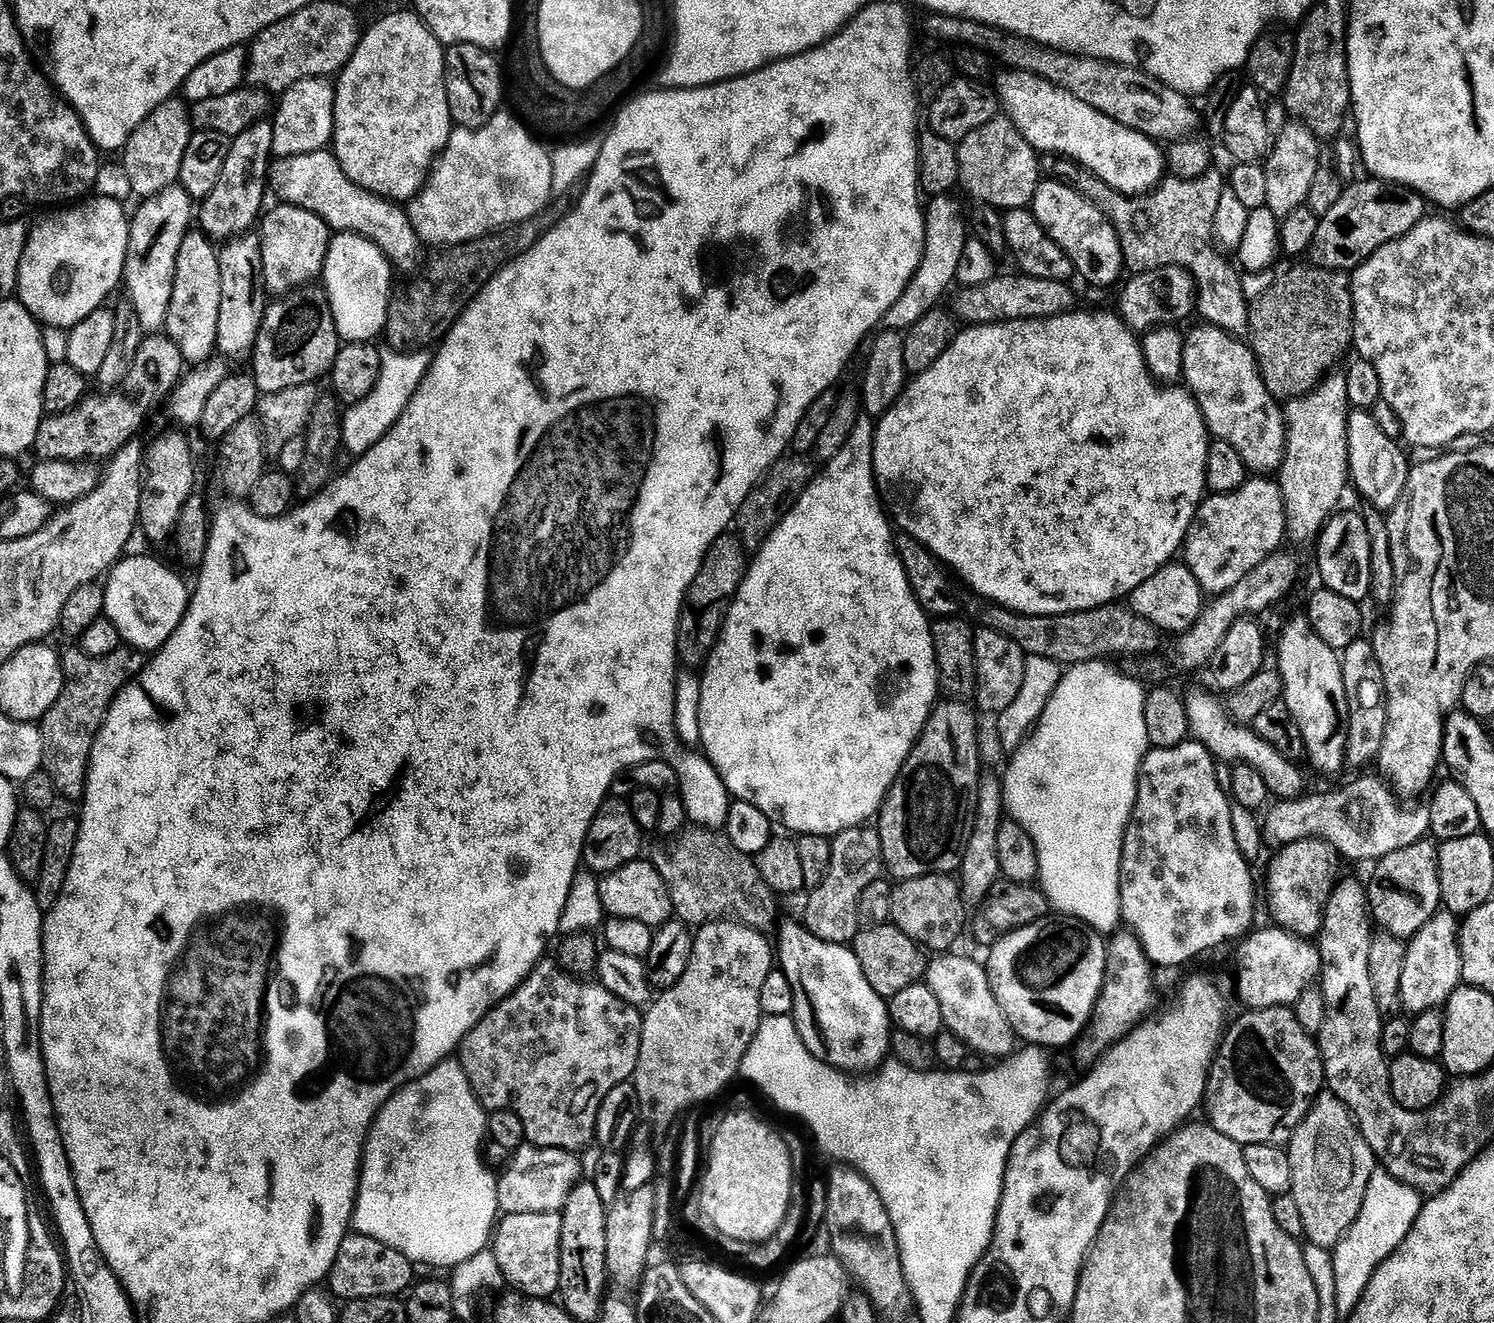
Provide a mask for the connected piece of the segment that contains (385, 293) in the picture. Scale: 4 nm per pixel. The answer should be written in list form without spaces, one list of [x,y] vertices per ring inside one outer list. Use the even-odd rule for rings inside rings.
[[[336,232],[333,235],[324,263],[322,287],[328,293],[330,306],[338,309],[338,323],[345,333],[360,332],[363,328],[372,332],[379,324],[380,327],[387,325],[388,306],[394,299],[392,272],[392,261],[373,240],[357,232]],[[363,308],[368,317],[364,317]]]

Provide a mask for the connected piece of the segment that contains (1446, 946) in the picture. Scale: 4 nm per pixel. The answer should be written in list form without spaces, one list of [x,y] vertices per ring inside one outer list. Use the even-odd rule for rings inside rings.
[[[1440,910],[1433,913],[1430,922],[1409,940],[1403,960],[1400,1005],[1410,1016],[1443,1007],[1461,985],[1461,958],[1459,946],[1459,919],[1455,913]]]

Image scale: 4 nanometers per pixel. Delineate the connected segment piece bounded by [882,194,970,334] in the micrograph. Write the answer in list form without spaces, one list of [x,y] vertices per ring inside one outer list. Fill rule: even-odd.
[[[945,194],[932,196],[930,202],[927,201],[924,210],[924,257],[902,298],[898,298],[898,302],[894,302],[890,310],[886,310],[882,321],[885,329],[901,334],[907,332],[910,326],[914,326],[914,322],[918,322],[918,318],[937,307],[944,295],[949,295],[948,287],[951,284],[957,283],[958,262],[962,262],[962,250],[966,250],[966,242],[970,238],[970,220],[966,212],[964,216],[963,206],[954,197],[955,195]]]

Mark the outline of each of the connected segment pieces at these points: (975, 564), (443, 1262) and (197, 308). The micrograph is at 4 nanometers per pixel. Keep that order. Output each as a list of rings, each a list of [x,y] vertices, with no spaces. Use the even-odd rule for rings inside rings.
[[[1080,311],[1063,312],[1060,316],[1047,316],[1039,320],[999,320],[997,324],[977,324],[957,331],[956,337],[953,338],[951,346],[944,351],[942,358],[938,358],[938,362],[934,362],[934,366],[930,366],[930,370],[919,373],[907,385],[906,391],[901,394],[894,407],[885,416],[876,420],[876,434],[872,438],[872,465],[876,471],[878,487],[883,499],[890,505],[891,515],[894,517],[899,531],[909,532],[911,536],[918,538],[918,542],[922,542],[922,546],[930,549],[936,555],[937,560],[951,569],[957,577],[960,575],[974,591],[985,596],[985,601],[1001,604],[1012,612],[1019,612],[1021,616],[1061,616],[1071,612],[1094,610],[1098,606],[1115,604],[1131,597],[1132,592],[1138,590],[1138,586],[1142,586],[1142,582],[1146,582],[1146,578],[1154,575],[1156,571],[1175,557],[1172,556],[1175,552],[1177,555],[1183,549],[1184,541],[1188,539],[1188,531],[1194,522],[1196,512],[1200,509],[1206,496],[1206,458],[1208,457],[1210,433],[1207,425],[1204,424],[1204,416],[1200,412],[1200,407],[1196,405],[1195,396],[1188,391],[1187,387],[1161,386],[1156,382],[1152,382],[1152,385],[1120,384],[1116,388],[1116,375],[1119,372],[1141,371],[1143,373],[1145,371],[1146,365],[1141,345],[1132,329],[1115,311],[1112,311],[1113,313]]]
[[[459,1059],[443,1060],[424,1076],[405,1084],[376,1115],[372,1131],[368,1133],[368,1143],[364,1145],[364,1163],[360,1165],[360,1192],[394,1192],[394,1184],[406,1184],[404,1178],[408,1178],[402,1210],[386,1212],[386,1208],[380,1206],[379,1211],[366,1204],[370,1210],[366,1210],[366,1214],[355,1212],[352,1228],[367,1236],[376,1236],[378,1242],[386,1242],[386,1246],[394,1246],[394,1250],[406,1254],[416,1266],[433,1264],[436,1268],[451,1270],[466,1262],[466,1258],[474,1258],[474,1254],[485,1251],[494,1235],[500,1212],[497,1173],[492,1173],[480,1157],[480,1143],[485,1140],[486,1109],[474,1094]],[[402,1146],[408,1146],[408,1152],[404,1152],[408,1154],[408,1160],[406,1156],[402,1158]]]
[[[189,230],[186,238],[182,238],[182,246],[178,250],[174,290],[170,298],[170,310],[166,314],[164,328],[166,334],[182,350],[185,361],[197,366],[213,359],[218,344],[218,316],[222,314],[222,274],[220,273],[220,253],[217,245],[209,240],[207,234],[199,230]]]

